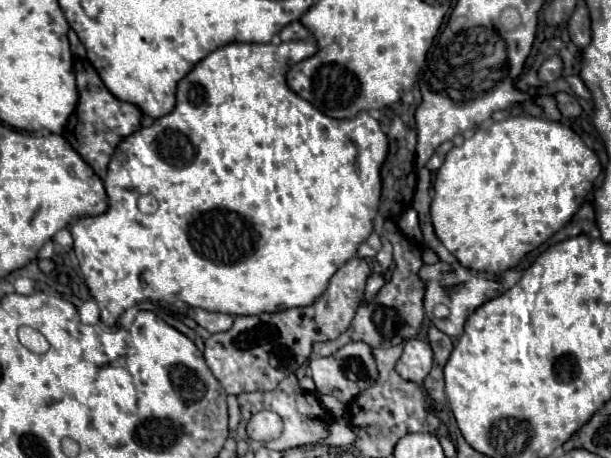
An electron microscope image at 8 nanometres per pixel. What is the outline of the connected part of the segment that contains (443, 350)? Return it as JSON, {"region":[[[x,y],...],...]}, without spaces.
{"region":[[[429,326],[427,330],[427,340],[429,340],[429,346],[433,348],[433,354],[435,354],[435,364],[439,364],[441,368],[445,366],[447,358],[449,358],[449,352],[453,350],[453,342],[447,334],[443,334],[441,330],[437,330],[435,326]]]}

